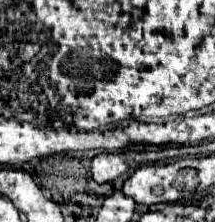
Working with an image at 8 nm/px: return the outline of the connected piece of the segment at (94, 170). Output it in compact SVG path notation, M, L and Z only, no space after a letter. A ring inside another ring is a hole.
M99 154L91 160L91 176L97 184L113 182L117 176L129 170L125 154Z

